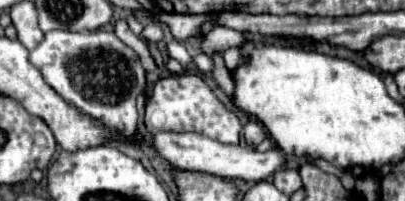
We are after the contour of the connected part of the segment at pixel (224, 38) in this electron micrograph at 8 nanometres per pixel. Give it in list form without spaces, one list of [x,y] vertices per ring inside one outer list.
[[[217,26],[209,34],[205,34],[203,52],[209,52],[209,54],[223,52],[223,50],[227,50],[231,46],[243,46],[247,42],[249,42],[249,38],[243,32],[227,28],[227,26]]]

